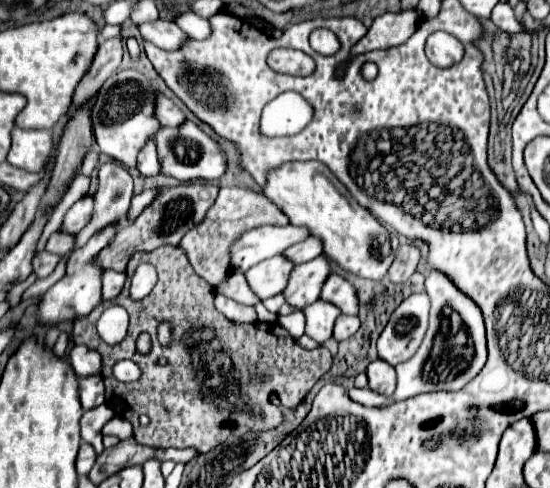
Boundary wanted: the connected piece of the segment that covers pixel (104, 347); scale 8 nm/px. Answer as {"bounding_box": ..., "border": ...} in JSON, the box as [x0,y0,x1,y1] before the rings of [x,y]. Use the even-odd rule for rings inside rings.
{"bounding_box":[72,245,330,453],"border":[[[166,245],[166,247],[158,247],[156,251],[150,251],[150,253],[134,253],[134,257],[128,263],[126,275],[128,275],[128,283],[126,283],[124,291],[114,301],[102,301],[90,315],[86,315],[86,319],[78,319],[72,329],[72,339],[76,345],[86,345],[90,349],[96,349],[102,355],[102,359],[104,359],[102,375],[104,375],[104,383],[106,383],[106,405],[116,415],[122,415],[124,419],[128,419],[134,425],[134,439],[142,445],[174,447],[174,449],[194,447],[198,453],[206,453],[206,451],[212,451],[218,443],[224,443],[226,437],[232,433],[226,429],[228,423],[236,425],[234,435],[238,433],[238,437],[242,437],[250,431],[256,431],[256,433],[270,431],[284,421],[284,409],[296,409],[304,401],[308,391],[314,387],[314,383],[330,369],[330,367],[322,367],[322,365],[310,367],[314,363],[312,363],[312,355],[308,355],[306,351],[298,353],[298,359],[294,363],[290,359],[294,339],[278,323],[258,323],[256,321],[256,323],[248,323],[248,325],[246,323],[238,325],[238,323],[230,323],[224,315],[220,315],[214,307],[214,289],[210,285],[206,285],[206,281],[202,281],[194,273],[186,253],[180,247]],[[140,263],[154,263],[154,267],[158,269],[158,283],[148,297],[144,297],[142,301],[132,301],[130,299],[130,279]],[[110,305],[122,305],[130,315],[128,335],[122,343],[118,343],[114,347],[104,343],[96,331],[98,317]],[[164,319],[174,323],[174,343],[168,349],[160,347],[160,343],[156,339],[156,329],[158,329],[160,321],[164,321]],[[142,331],[150,333],[150,337],[152,337],[152,349],[146,355],[136,351],[136,339]],[[160,357],[168,359],[166,367],[156,365],[156,361]],[[120,359],[132,359],[140,367],[142,375],[138,381],[120,383],[112,377],[112,367]],[[142,413],[150,415],[148,427],[142,427],[138,423],[138,417]]]}

